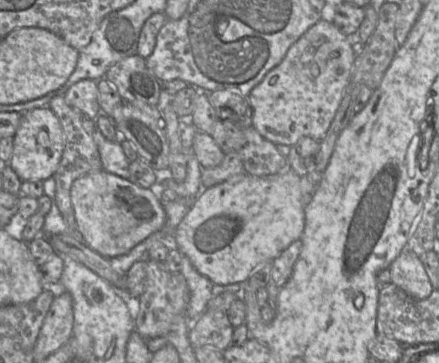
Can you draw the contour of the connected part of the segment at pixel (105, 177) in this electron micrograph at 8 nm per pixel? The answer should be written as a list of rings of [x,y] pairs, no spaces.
[[[104,170],[77,178],[70,189],[76,228],[85,243],[105,258],[128,253],[151,234],[159,231],[166,220],[160,203],[160,190],[141,187],[128,179]]]

